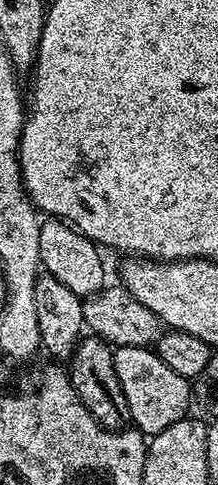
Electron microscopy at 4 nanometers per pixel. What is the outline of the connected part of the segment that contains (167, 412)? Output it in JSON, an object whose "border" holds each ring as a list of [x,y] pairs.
{"border":[[[119,346],[113,349],[115,375],[119,375],[119,387],[127,399],[130,422],[140,433],[154,435],[162,432],[190,411],[191,385],[183,375],[175,375],[152,348],[143,346]]]}

